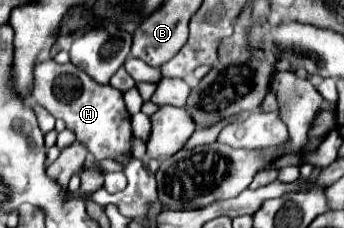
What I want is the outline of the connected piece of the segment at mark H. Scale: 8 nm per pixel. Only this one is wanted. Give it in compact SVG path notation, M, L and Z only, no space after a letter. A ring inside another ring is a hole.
M49 59L35 67L35 87L31 95L35 103L45 107L55 119L63 119L97 161L111 159L121 165L127 163L127 157L133 153L133 127L119 89L95 83L71 63L57 65Z

